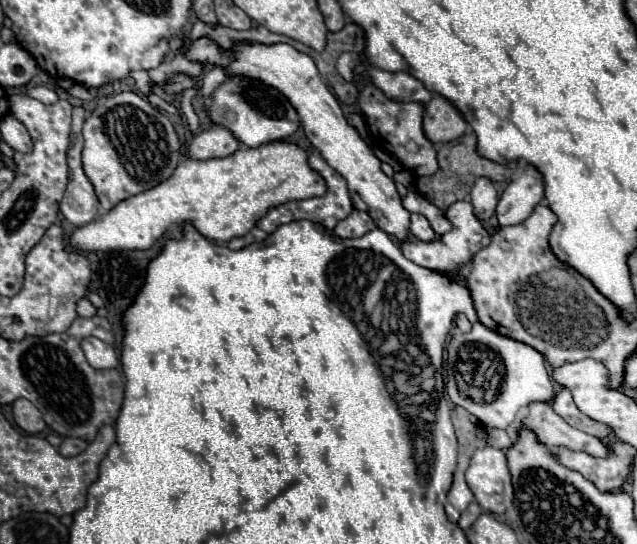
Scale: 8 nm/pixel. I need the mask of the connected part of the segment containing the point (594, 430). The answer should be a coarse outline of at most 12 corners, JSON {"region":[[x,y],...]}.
{"region":[[569,388],[553,398],[553,408],[567,424],[601,440],[607,424],[591,420],[577,408]]}

